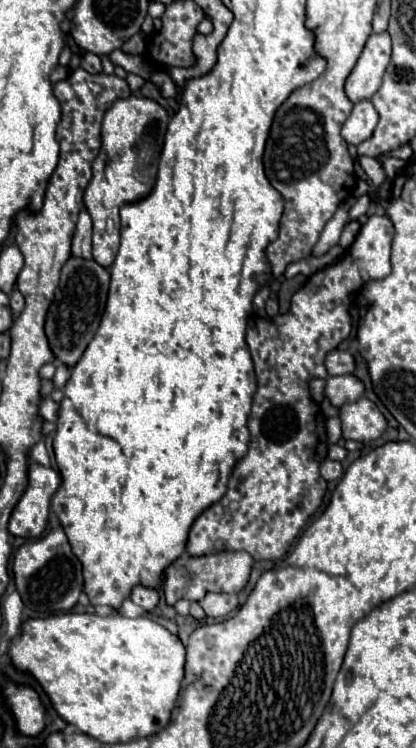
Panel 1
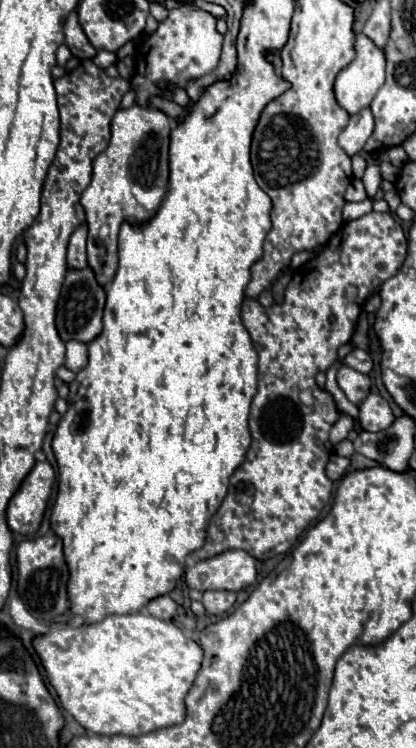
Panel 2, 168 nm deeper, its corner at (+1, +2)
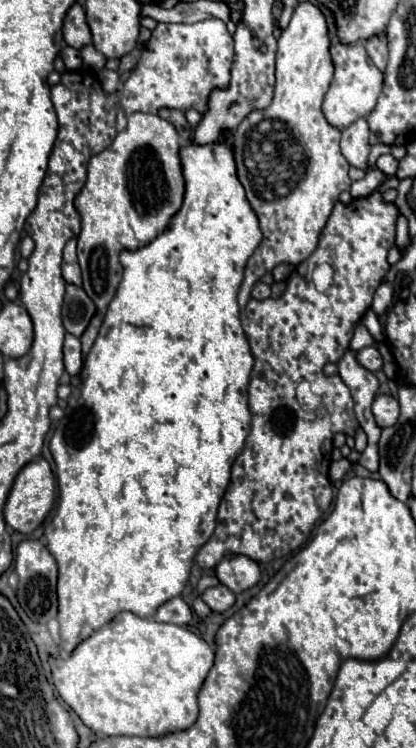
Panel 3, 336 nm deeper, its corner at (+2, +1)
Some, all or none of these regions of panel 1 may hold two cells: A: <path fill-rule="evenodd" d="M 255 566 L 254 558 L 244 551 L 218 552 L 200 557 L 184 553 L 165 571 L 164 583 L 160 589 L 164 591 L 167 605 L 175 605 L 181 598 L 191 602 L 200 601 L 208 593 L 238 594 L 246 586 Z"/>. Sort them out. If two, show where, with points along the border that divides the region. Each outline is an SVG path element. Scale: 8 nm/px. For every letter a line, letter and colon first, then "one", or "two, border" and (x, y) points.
A: one

